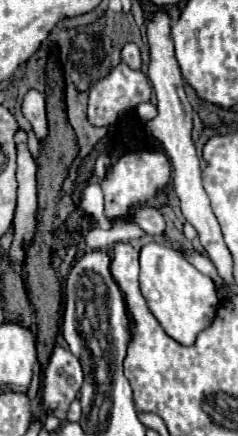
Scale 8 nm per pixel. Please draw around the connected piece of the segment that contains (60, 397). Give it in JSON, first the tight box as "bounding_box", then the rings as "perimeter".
{"bounding_box":[44,347,82,419],"perimeter":[[[54,347],[44,373],[44,405],[58,419],[66,419],[70,403],[82,387],[80,361],[62,347]]]}

